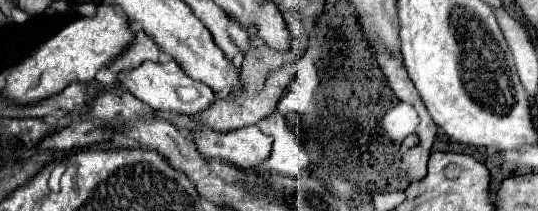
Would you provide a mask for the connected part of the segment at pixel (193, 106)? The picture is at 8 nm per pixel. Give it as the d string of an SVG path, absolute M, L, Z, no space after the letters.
M168 59L164 63L144 61L140 67L120 71L118 73L118 85L122 89L126 89L128 93L132 93L142 103L150 105L152 109L178 111L178 113L188 113L188 115L198 115L214 99L212 89L208 89L206 83L190 79L174 59Z

